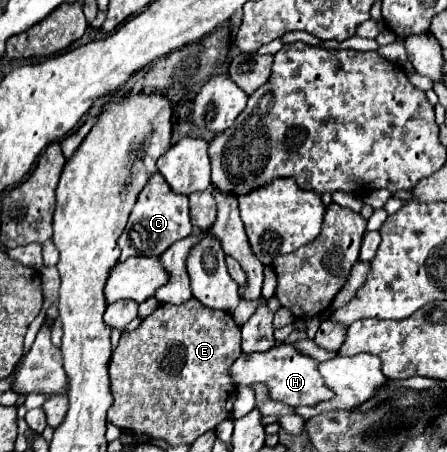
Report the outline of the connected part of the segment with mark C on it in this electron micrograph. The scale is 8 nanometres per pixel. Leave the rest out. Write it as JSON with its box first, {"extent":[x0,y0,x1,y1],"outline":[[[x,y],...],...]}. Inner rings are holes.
{"extent":[118,172,192,260],"outline":[[[156,172],[156,176],[152,176],[148,184],[142,188],[142,192],[138,194],[138,200],[128,216],[126,230],[118,240],[122,250],[120,260],[126,260],[130,256],[160,256],[170,244],[190,234],[192,234],[192,224],[190,224],[188,196],[174,194],[172,188],[168,188],[164,176]]]}

